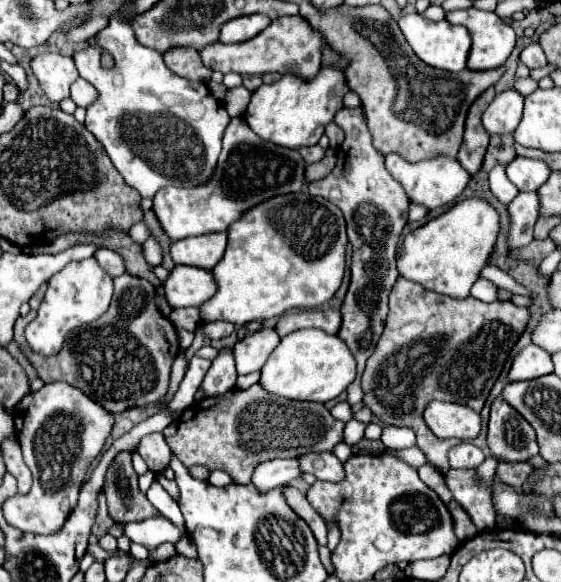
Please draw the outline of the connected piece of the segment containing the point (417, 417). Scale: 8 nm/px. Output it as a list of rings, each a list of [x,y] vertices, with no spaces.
[[[398,277],[390,293],[390,313],[384,333],[362,375],[364,403],[384,425],[410,427],[428,463],[446,473],[450,469],[448,449],[462,441],[436,439],[422,417],[426,405],[438,399],[466,405],[480,413],[528,321],[530,311],[514,303],[484,303],[474,297],[458,301]]]

